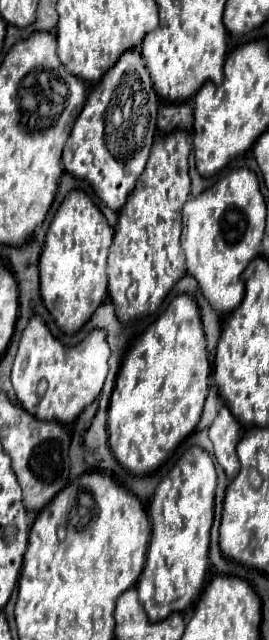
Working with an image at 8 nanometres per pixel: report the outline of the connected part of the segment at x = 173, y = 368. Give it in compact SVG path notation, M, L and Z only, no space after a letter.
M188 294L176 296L128 352L110 398L110 450L134 476L154 472L196 428L208 394L208 350L198 306Z

